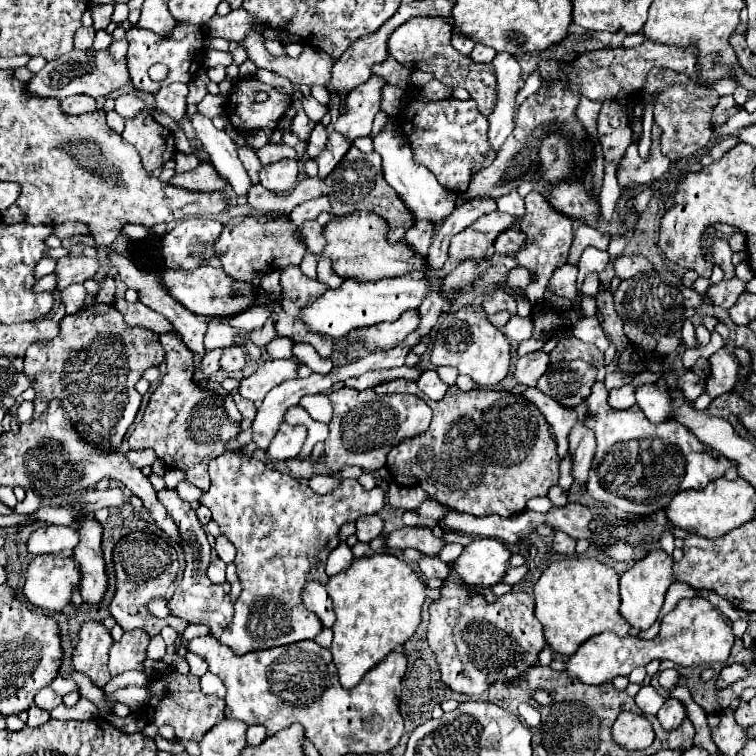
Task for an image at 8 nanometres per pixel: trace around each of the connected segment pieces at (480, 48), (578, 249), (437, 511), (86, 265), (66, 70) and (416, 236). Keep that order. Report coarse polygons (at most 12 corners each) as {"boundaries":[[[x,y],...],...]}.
{"boundaries":[[[475,45],[471,59],[475,63],[491,63],[497,51]],[[577,227],[567,263],[577,265],[583,249],[607,249],[609,237]],[[425,501],[417,513],[435,519],[437,523],[443,519],[449,507]],[[59,259],[55,291],[97,273],[97,259]],[[71,51],[27,83],[35,97],[103,97],[129,83],[105,51]],[[417,221],[402,241],[427,255],[435,225]]]}

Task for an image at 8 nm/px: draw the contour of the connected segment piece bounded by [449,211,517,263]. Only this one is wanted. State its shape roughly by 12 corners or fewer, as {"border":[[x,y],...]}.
{"border":[[487,213],[451,237],[449,259],[481,259],[517,219]]}

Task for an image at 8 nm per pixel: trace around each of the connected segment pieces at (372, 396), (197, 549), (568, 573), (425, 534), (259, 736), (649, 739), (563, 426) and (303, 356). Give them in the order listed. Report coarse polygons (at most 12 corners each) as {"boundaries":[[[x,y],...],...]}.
{"boundaries":[[[341,387],[325,451],[291,457],[297,479],[347,465],[375,471],[429,429],[415,395]],[[173,489],[157,493],[179,529],[185,571],[169,609],[219,637],[233,603],[207,577],[211,545]],[[595,559],[551,563],[535,617],[565,657],[603,631],[627,635],[619,575]],[[403,527],[385,535],[385,547],[413,547],[437,555],[443,541],[429,527]],[[251,725],[247,729],[247,743],[259,745],[267,733],[263,725]],[[621,713],[613,737],[624,749],[644,750],[655,733],[643,715]],[[525,387],[521,395],[533,403],[553,429],[557,455],[569,449],[569,431],[577,423],[575,409]],[[308,343],[294,344],[294,356],[316,373],[325,375],[332,361],[320,357]]]}

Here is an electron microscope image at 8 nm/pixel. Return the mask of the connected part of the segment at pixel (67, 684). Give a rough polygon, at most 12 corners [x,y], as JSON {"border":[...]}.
{"border":[[53,679],[51,687],[57,695],[77,691],[77,685],[69,679]]}

